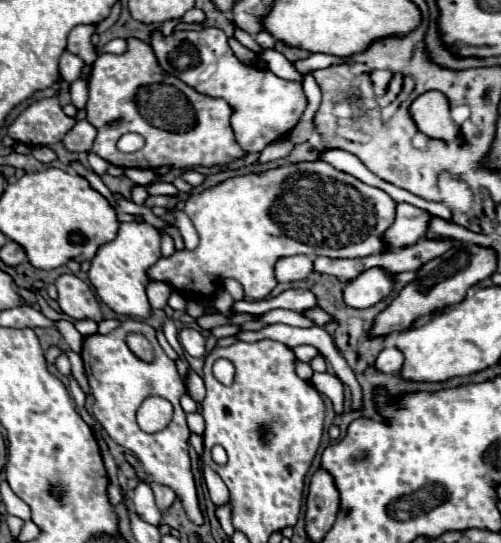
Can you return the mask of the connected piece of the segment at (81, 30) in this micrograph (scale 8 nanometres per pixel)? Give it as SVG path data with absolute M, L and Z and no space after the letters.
M92 23L92 25L78 25L68 35L68 47L66 49L72 51L74 55L78 55L80 59L84 59L86 63L90 63L94 59L94 51L96 49L94 49L90 37L96 31L96 27L98 27L96 23Z

